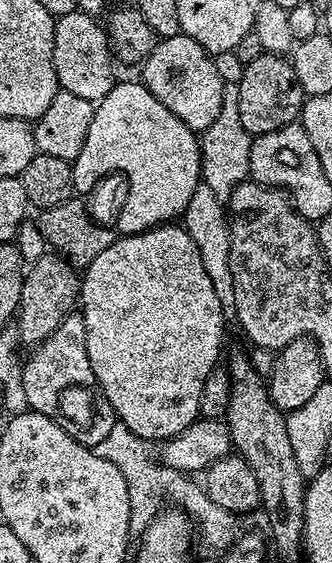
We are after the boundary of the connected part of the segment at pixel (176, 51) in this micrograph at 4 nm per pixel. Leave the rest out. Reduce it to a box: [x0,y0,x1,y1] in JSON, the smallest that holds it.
[138,33,224,132]

